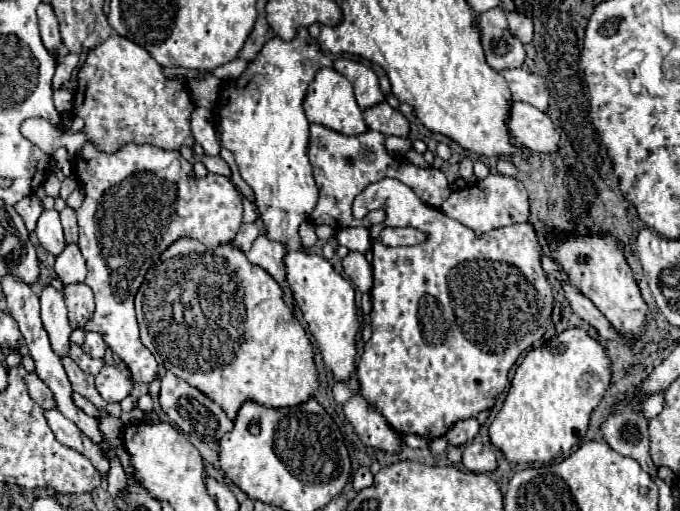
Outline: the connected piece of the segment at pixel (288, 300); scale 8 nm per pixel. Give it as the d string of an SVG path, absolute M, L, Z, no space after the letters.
M259 236L259 238L253 242L251 250L247 252L247 258L249 258L253 264L265 268L265 270L275 278L275 282L283 288L283 300L285 300L285 304L289 306L291 312L295 312L293 292L291 292L289 282L287 282L287 276L285 276L285 262L283 262L285 254L287 254L287 250L285 250L283 244L271 242L271 240L267 240L265 236Z

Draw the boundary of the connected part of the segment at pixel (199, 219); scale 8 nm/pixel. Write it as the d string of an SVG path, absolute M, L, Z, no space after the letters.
M85 142L77 152L73 162L73 172L77 182L81 178L85 202L77 210L79 222L79 250L87 262L87 280L85 284L95 292L95 314L91 322L87 322L85 330L99 332L107 346L127 364L131 378L137 382L151 382L159 372L159 364L155 356L143 346L139 340L139 326L135 320L133 298L137 288L143 282L145 272L151 268L153 260L177 238L191 236L203 242L205 246L219 246L223 242L231 242L243 222L243 206L241 194L235 184L217 174L207 174L205 178L197 178L193 174L193 164L189 164L179 152L163 150L153 144L125 144L117 152L101 152L95 142Z

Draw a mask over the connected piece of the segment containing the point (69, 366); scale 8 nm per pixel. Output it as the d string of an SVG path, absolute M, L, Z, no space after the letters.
M63 356L61 364L63 364L63 368L65 368L65 372L67 372L67 376L69 376L71 386L73 386L75 392L79 392L81 396L89 398L97 408L105 408L107 406L107 402L95 390L95 378L91 374L81 372L81 368L69 356Z

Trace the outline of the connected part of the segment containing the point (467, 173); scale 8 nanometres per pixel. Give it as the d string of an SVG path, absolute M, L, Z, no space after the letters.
M465 158L459 164L459 176L462 177L467 183L476 183L474 176L474 163L470 158Z

